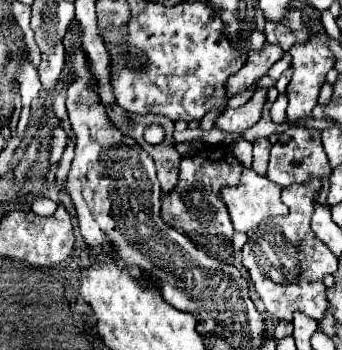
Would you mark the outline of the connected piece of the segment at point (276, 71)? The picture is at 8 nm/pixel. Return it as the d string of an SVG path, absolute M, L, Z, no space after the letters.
M288 52L284 53L284 56L276 62L268 71L268 75L278 80L280 76L285 72L291 65L291 56L288 54Z

